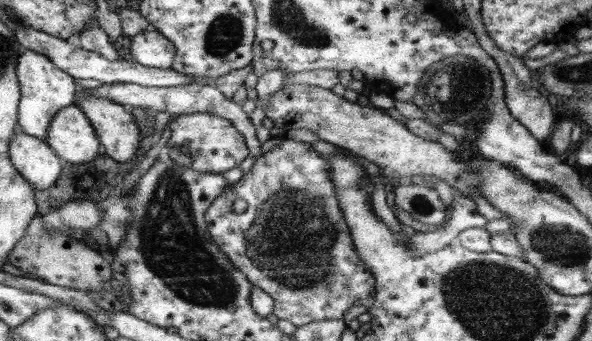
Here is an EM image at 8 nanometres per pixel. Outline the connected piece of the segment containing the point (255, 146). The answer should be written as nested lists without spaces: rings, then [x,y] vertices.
[[[113,83],[103,84],[100,87],[90,88],[91,93],[99,97],[108,97],[111,101],[118,102],[120,105],[129,105],[130,107],[149,108],[152,111],[166,111],[177,115],[191,114],[194,112],[208,112],[224,116],[230,120],[234,127],[243,133],[244,141],[249,149],[249,156],[256,159],[261,157],[261,143],[256,138],[256,132],[249,115],[244,112],[242,105],[234,102],[232,98],[226,97],[215,85],[196,83],[177,85],[176,87],[144,87],[137,83]]]

